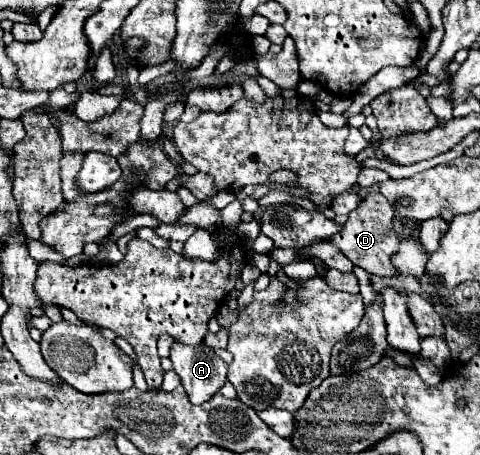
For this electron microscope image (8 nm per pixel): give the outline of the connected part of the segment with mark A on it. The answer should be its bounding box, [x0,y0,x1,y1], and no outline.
[171,342,227,404]

